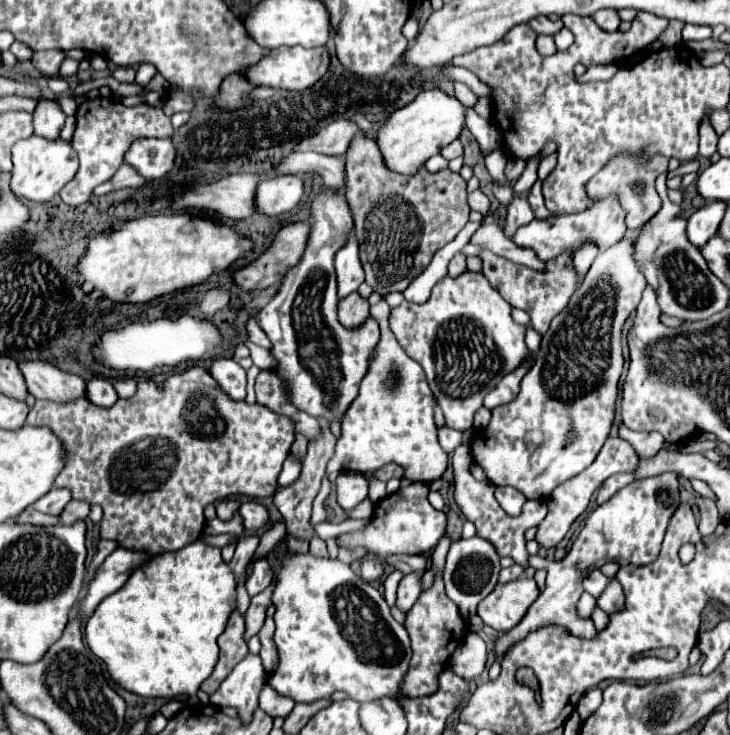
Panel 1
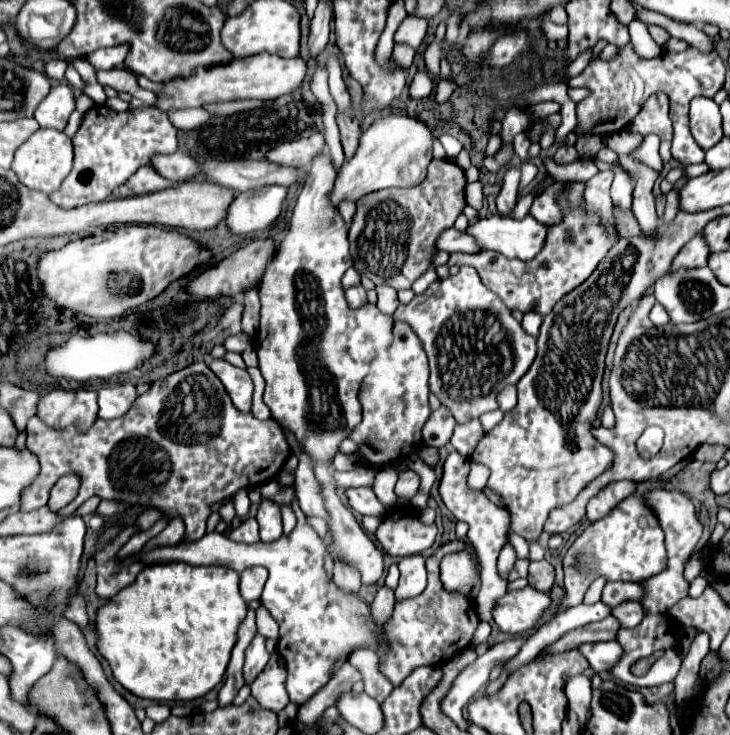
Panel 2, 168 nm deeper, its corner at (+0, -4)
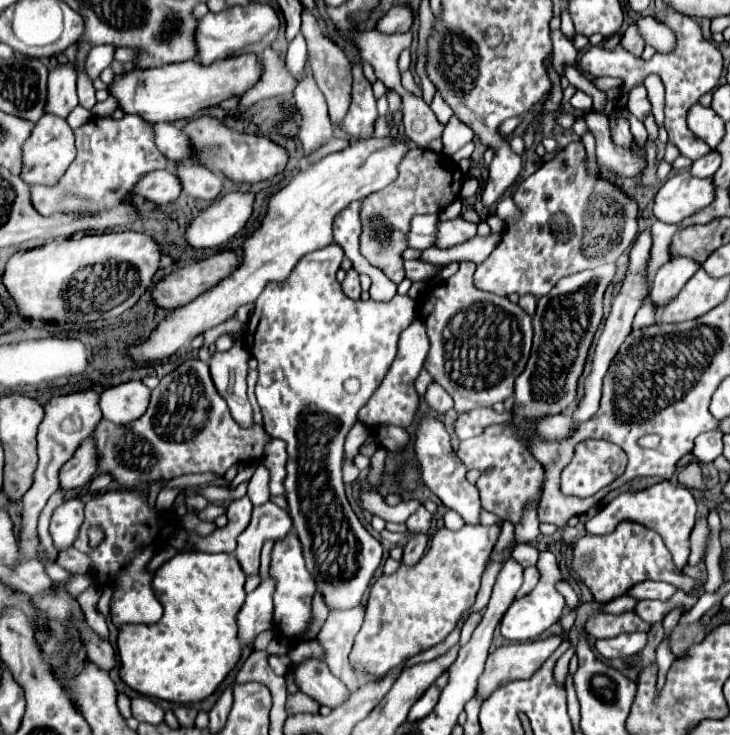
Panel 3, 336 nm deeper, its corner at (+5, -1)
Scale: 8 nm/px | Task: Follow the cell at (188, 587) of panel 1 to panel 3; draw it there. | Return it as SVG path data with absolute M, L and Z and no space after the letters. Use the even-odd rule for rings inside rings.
M179 553L159 567L153 589L165 607L161 621L151 625L123 625L117 639L121 661L121 679L141 695L159 697L171 703L199 703L213 695L223 679L241 659L241 641L237 631L237 613L245 601L245 573L233 553Z

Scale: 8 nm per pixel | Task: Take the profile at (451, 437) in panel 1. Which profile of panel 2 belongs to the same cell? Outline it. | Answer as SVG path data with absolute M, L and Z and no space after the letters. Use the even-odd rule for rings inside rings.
M440 406L436 412L430 414L428 422L424 424L424 430L422 430L424 444L434 448L446 446L450 442L450 436L454 434L454 426L456 426L456 420L450 414L450 410L446 406Z

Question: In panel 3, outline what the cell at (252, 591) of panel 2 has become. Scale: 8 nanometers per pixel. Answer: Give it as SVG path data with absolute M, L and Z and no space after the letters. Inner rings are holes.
M267 501L253 509L251 523L237 539L235 557L247 575L259 573L259 557L265 541L277 541L291 531L291 517L285 509Z

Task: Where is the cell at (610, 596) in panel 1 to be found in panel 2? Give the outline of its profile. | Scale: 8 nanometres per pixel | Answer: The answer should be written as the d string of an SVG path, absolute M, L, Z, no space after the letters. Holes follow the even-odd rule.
M626 600L626 602L612 608L612 616L620 622L622 628L634 628L640 624L644 612L642 612L642 606L638 602Z

